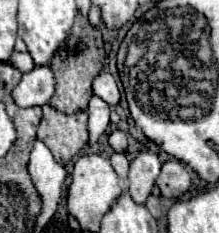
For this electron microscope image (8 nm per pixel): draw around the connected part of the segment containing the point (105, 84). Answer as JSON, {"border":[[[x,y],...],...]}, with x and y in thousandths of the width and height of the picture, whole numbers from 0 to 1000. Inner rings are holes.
{"border":[[[457,309],[438,335],[429,335],[429,361],[420,361],[420,386],[438,412],[457,412],[484,446],[502,455],[530,455],[548,438],[548,395],[539,395],[539,369],[530,369],[530,343],[511,335],[502,309]]]}

